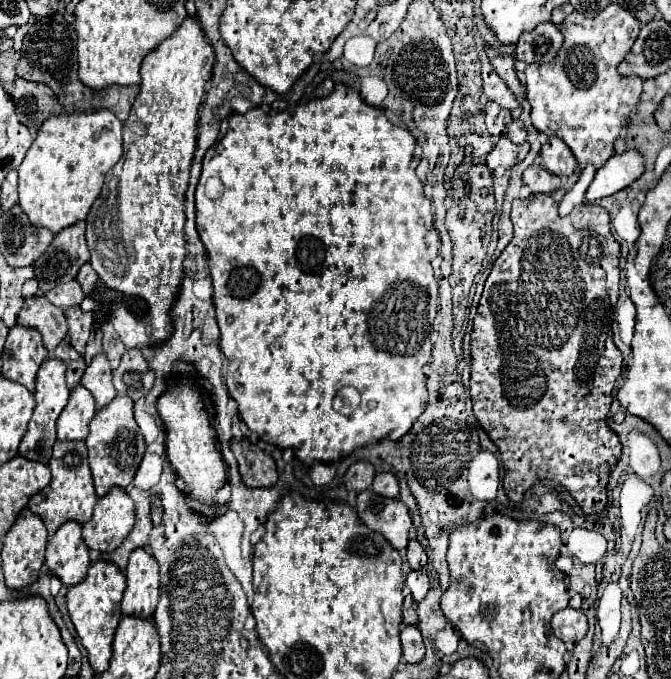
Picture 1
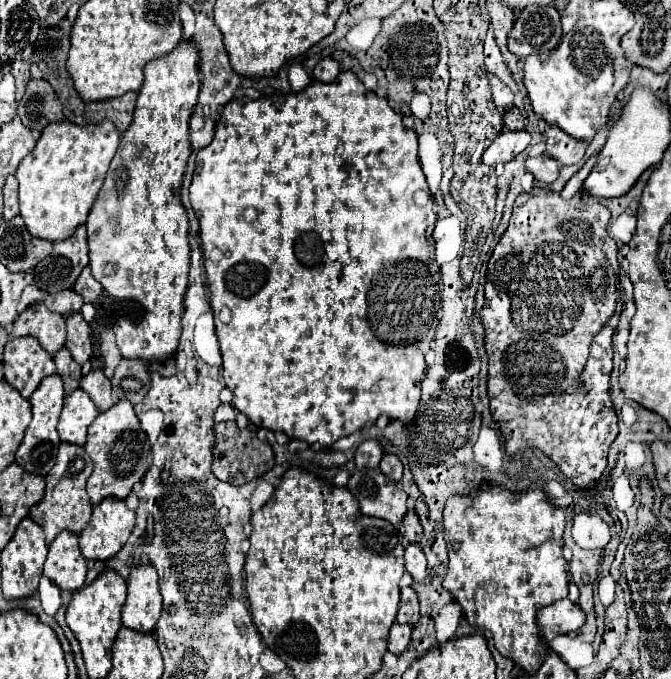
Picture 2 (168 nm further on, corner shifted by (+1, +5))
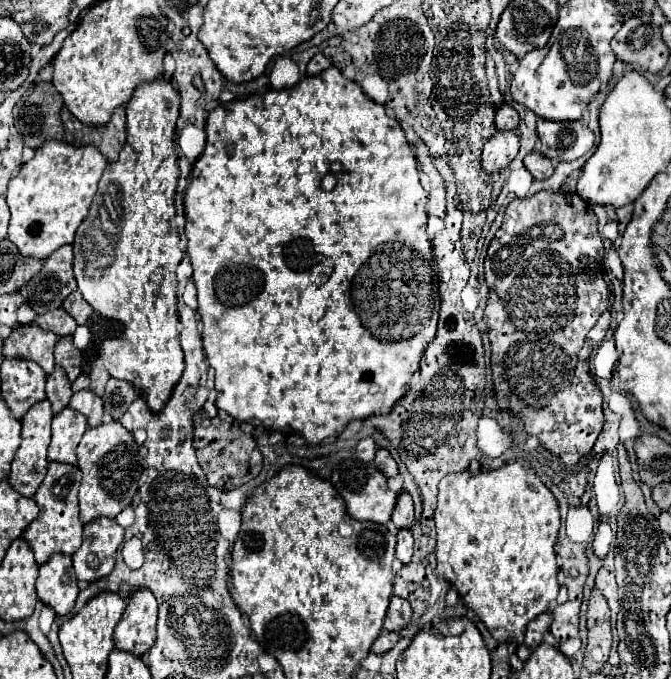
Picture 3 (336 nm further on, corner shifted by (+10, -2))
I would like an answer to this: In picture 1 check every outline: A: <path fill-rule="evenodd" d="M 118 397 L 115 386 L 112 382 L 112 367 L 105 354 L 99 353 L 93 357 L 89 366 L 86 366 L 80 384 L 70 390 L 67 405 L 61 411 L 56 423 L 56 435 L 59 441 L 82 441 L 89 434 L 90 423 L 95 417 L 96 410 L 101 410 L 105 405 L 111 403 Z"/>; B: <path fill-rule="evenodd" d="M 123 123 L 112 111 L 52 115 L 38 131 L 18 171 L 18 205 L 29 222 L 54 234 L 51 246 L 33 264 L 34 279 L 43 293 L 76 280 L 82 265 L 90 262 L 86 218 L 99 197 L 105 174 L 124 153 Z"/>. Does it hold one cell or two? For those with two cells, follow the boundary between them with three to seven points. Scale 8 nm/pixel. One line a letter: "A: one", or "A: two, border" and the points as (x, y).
A: two, border (80, 384), (92, 395), (96, 409)
B: two, border (85, 220), (79, 220), (54, 234)

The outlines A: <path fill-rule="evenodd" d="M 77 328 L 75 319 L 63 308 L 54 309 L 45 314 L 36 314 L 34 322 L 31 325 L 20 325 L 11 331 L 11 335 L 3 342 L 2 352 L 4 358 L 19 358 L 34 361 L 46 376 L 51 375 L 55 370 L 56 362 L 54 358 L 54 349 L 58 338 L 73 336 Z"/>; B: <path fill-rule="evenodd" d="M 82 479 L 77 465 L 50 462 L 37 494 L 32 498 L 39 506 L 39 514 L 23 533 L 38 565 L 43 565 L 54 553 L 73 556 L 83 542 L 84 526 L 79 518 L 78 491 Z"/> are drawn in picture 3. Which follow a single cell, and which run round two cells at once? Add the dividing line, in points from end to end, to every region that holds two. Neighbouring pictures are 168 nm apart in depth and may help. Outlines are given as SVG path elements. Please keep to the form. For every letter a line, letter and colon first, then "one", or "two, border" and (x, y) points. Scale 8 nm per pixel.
A: two, border (33, 322), (46, 330), (58, 337)
B: one

